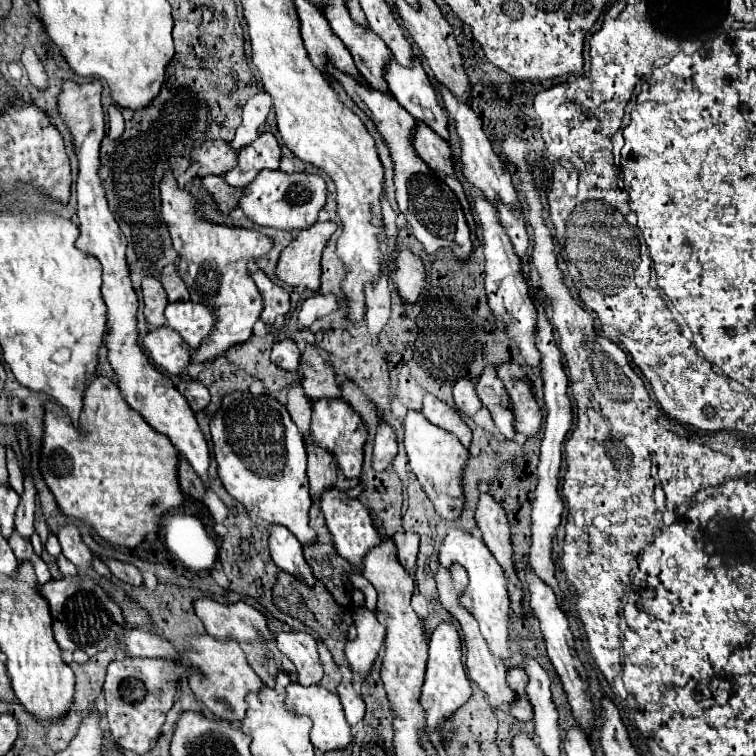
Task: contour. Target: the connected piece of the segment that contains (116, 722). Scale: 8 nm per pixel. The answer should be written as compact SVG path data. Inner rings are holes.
M120 657L108 665L104 681L106 697L106 721L110 735L116 739L118 747L128 753L146 755L152 751L156 739L162 733L166 713L174 705L176 681L188 675L184 663L170 659L140 659L140 657Z

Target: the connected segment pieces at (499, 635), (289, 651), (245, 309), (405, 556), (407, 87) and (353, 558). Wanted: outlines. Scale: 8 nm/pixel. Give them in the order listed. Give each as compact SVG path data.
M448 527L442 545L440 545L440 553L438 559L444 567L452 565L452 563L460 563L470 577L470 583L462 595L462 605L476 617L476 621L480 623L480 631L484 635L484 639L488 641L492 653L502 659L508 661L508 613L510 613L510 599L508 599L508 589L506 589L506 577L502 567L498 565L498 561L492 557L492 553L488 551L488 547L484 545L484 541L480 537L474 537L472 533L460 529L460 527Z
M288 631L276 635L276 647L296 667L296 681L300 685L316 685L322 679L316 639L308 633Z
M172 173L164 175L160 195L162 217L168 225L174 249L180 255L180 279L188 287L190 301L208 305L214 311L214 329L204 339L204 343L192 353L192 363L206 363L208 359L224 355L232 345L246 343L252 337L252 327L262 311L262 297L254 281L250 279L246 261L268 253L272 241L258 231L222 227L200 219L196 213L196 199L176 185Z
M400 531L400 533L392 535L392 541L394 541L396 549L398 549L396 557L398 557L400 565L404 569L412 569L416 565L416 555L418 555L418 543L420 543L418 535L416 533Z
M390 59L384 67L384 79L398 103L416 121L424 121L438 135L448 139L448 119L438 105L436 91L418 59L414 59L408 67Z
M338 489L326 491L322 495L322 499L320 499L320 505L322 505L322 513L326 517L326 525L328 525L330 533L332 533L332 541L334 541L336 553L342 559L346 559L350 565L354 565L356 573L362 573L364 555L368 555L368 551L382 541L382 537L378 535L378 531L372 525L368 509L358 499L348 499L346 493L340 493Z

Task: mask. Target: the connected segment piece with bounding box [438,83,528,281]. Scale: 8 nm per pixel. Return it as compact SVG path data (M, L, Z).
M438 83L438 91L444 99L444 107L448 111L448 115L454 119L454 125L456 125L456 131L458 131L458 137L460 137L460 163L462 163L462 173L464 177L474 185L478 187L484 197L488 201L492 201L500 213L500 223L504 225L506 233L510 235L512 239L512 245L514 245L514 251L516 255L522 259L522 271L526 275L526 281L528 281L528 259L526 259L526 249L528 249L528 233L526 233L526 217L520 209L520 203L518 203L518 193L516 189L512 187L512 179L510 179L510 173L506 171L506 165L502 163L502 159L494 153L492 149L492 143L488 141L484 129L482 129L482 119L474 113L472 105L466 103L466 101L460 101L444 83Z

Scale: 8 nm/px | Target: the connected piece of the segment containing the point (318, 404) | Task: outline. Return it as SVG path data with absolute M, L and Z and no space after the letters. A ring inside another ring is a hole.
M320 399L312 403L312 423L310 423L310 435L312 441L318 447L324 447L328 453L332 453L338 471L346 479L356 479L362 469L364 459L364 443L366 443L366 427L358 413L344 401L344 399Z

